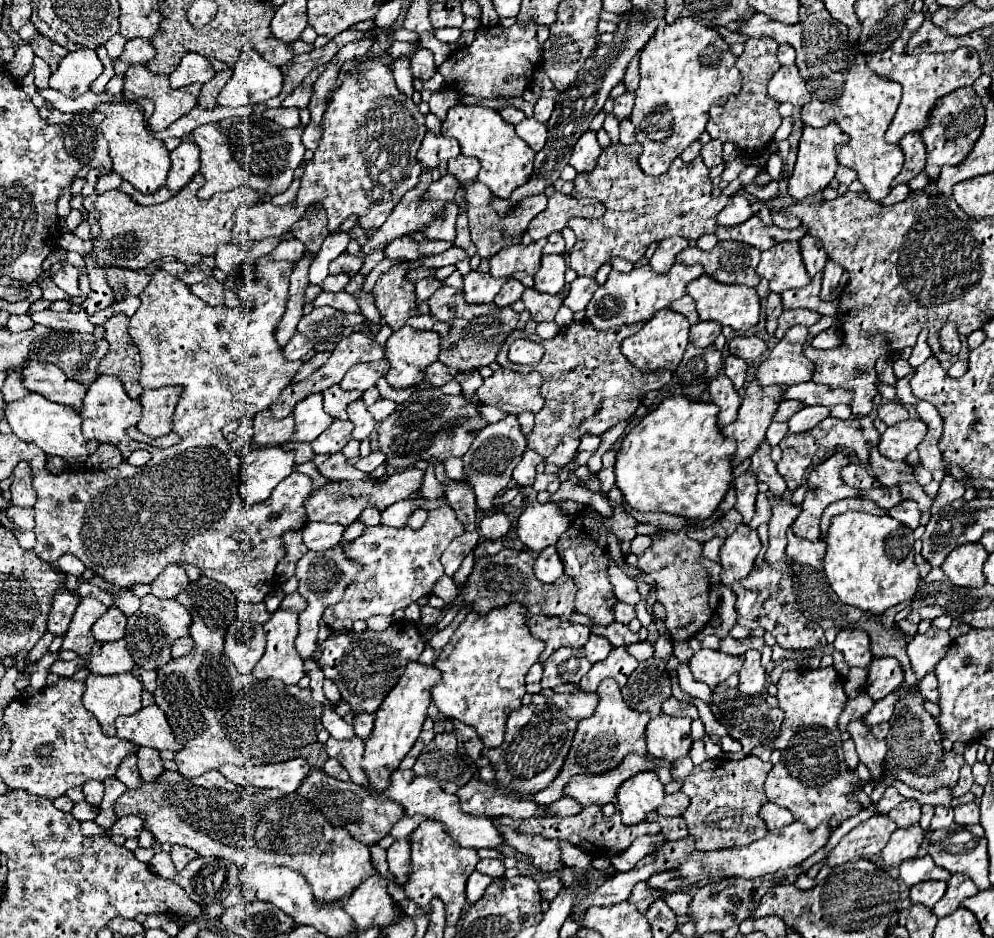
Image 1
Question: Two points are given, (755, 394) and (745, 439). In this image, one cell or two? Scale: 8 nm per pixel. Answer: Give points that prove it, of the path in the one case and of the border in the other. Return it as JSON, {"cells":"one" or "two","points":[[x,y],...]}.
{"cells":"one","points":[[750,417]]}

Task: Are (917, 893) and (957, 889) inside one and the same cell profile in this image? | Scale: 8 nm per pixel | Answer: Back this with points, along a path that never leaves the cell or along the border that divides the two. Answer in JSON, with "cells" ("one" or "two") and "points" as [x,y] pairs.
{"cells":"two","points":[[932,909],[938,903],[938,900],[940,900],[940,898],[942,898],[942,896],[944,896],[944,894],[946,893],[947,883]]}

